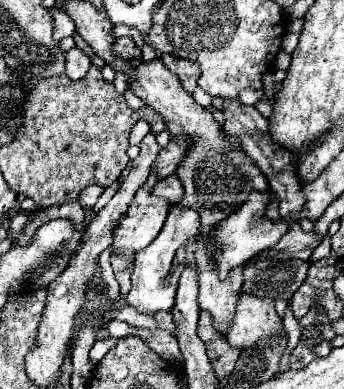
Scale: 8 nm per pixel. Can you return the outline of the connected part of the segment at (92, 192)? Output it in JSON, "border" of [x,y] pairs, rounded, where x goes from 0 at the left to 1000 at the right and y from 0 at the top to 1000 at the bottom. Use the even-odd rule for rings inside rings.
{"border":[[[253,478],[230,504],[230,519],[241,519],[241,535],[270,535],[282,509],[299,499],[299,488],[305,488],[299,478]]]}

